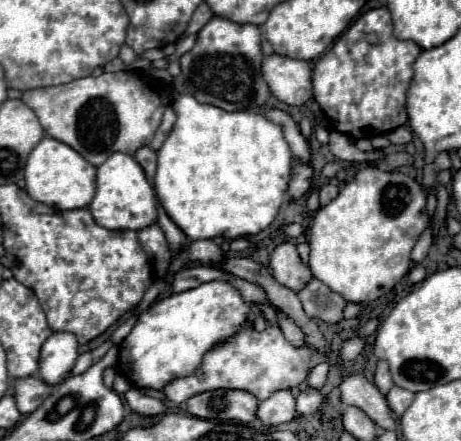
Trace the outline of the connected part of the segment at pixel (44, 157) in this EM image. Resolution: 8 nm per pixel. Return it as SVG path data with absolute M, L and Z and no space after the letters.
M44 137L28 157L24 179L26 191L34 201L40 201L58 211L68 211L86 207L92 201L96 189L96 167L90 165L80 153L70 149L66 143L52 137Z

